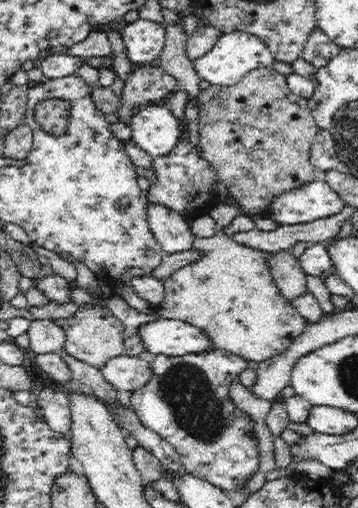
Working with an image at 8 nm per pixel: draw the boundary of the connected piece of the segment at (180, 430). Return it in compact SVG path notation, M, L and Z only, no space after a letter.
M222 349L186 353L184 356L156 355L148 384L132 391L130 404L140 422L169 442L180 456L185 472L206 479L222 490L234 490L252 479L266 460L266 448L262 448L262 436L258 436L258 420L234 400L234 388L238 388L239 374L248 369L248 362L241 356Z

